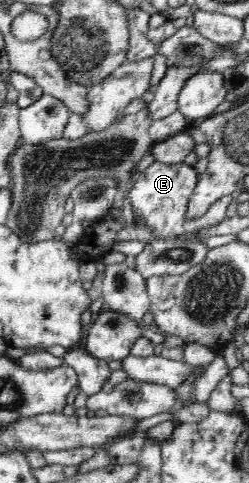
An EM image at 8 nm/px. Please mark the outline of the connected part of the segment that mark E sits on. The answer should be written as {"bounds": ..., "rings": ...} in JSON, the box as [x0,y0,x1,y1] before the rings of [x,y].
{"bounds":[128,161,231,245],"rings":[[[155,161],[134,182],[132,189],[128,192],[134,214],[139,221],[149,226],[149,229],[155,233],[155,238],[201,241],[201,244],[206,245],[207,236],[198,238],[198,232],[201,229],[218,225],[227,217],[225,212],[227,212],[227,206],[231,204],[231,195],[222,196],[219,200],[216,200],[203,216],[194,219],[185,217],[187,204],[189,204],[189,198],[191,198],[197,184],[197,178],[198,173],[194,167],[185,163],[163,164]]]}

